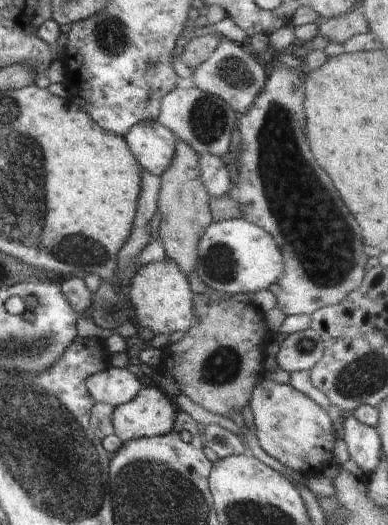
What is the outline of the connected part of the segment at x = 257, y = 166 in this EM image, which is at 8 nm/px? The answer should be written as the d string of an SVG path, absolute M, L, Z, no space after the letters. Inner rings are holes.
M273 56L269 57L267 63L268 79L266 80L263 90L257 95L257 98L250 104L250 108L247 109L237 122L237 129L242 137L242 148L244 151L240 154L238 160L238 174L237 178L231 181L228 194L234 201L237 201L242 206L242 218L246 221L252 222L257 226L260 226L263 230L266 230L273 236L275 244L281 248L283 258L285 260L286 268L283 274L277 279L277 282L270 286L269 290L275 294L277 298L276 307L281 309L281 312L285 313L285 316L292 314L313 314L316 310L323 308L324 306L331 306L345 300L347 294L351 293L358 286L361 286L367 269L365 265L368 260L368 256L363 252L363 236L361 236L361 228L359 224L355 222L355 218L351 216L351 212L347 210L347 206L343 204L343 200L339 198L337 190L333 188L331 184L331 178L325 174L323 168L317 166L311 150L309 150L309 144L307 144L306 132L306 114L304 109L305 87L304 78L301 72L288 67L285 64L275 60ZM327 226L345 226L345 230L325 230Z

